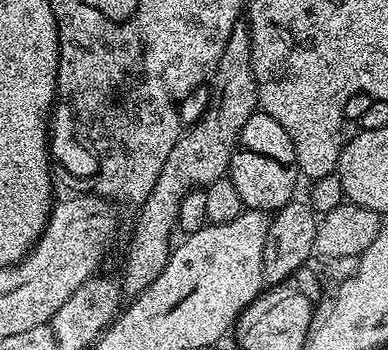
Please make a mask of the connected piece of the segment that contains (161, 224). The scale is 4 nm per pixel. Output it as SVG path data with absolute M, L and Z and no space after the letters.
M236 28L229 36L229 44L225 44L225 52L221 52L221 60L217 60L215 73L209 79L210 86L211 99L203 115L195 126L180 133L173 152L169 152L169 160L165 160L165 168L161 168L161 176L157 176L157 184L153 184L149 196L138 207L139 223L131 234L121 273L124 295L140 294L161 276L173 249L171 233L177 230L181 200L185 200L190 190L206 188L230 171L241 128L259 110L259 89L251 67L251 34L246 28Z

